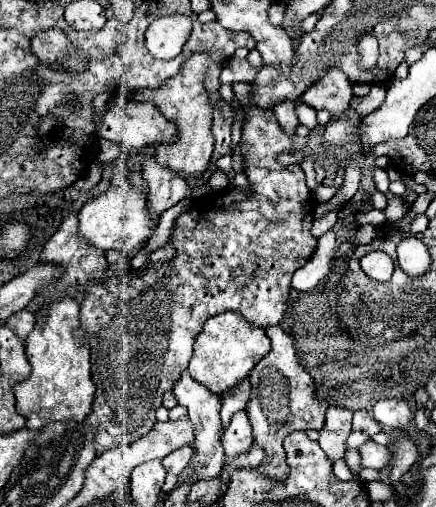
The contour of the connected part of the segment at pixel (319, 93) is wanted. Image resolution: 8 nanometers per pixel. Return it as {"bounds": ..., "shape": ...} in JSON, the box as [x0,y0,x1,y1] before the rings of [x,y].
{"bounds":[300,68,352,116],"shape":[[[330,68],[320,82],[312,84],[300,100],[316,110],[328,110],[332,116],[340,116],[350,108],[352,84],[342,70]]]}

